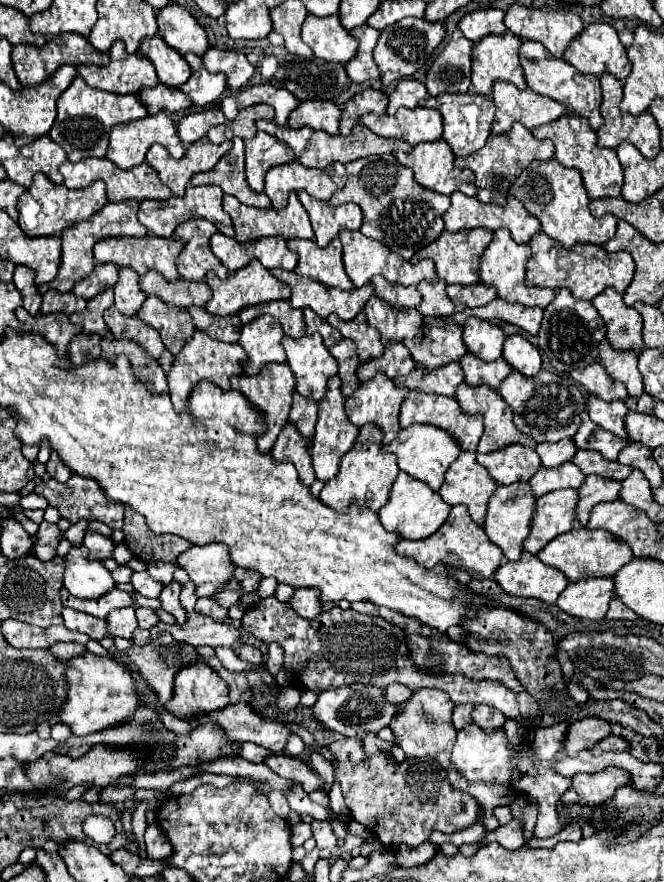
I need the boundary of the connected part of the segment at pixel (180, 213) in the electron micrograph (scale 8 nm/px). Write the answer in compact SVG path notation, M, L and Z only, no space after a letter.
M189 185L189 187L185 189L185 195L183 195L183 197L173 195L173 197L167 199L167 201L143 199L143 201L139 203L139 221L147 227L149 233L159 235L159 237L171 237L173 231L175 231L175 227L177 227L181 221L187 221L187 219L207 219L207 221L211 221L223 235L233 237L235 231L233 231L233 225L231 225L231 217L223 211L223 207L221 207L221 197L223 197L223 191L221 191L221 187L217 187L217 185L201 185L201 187Z

